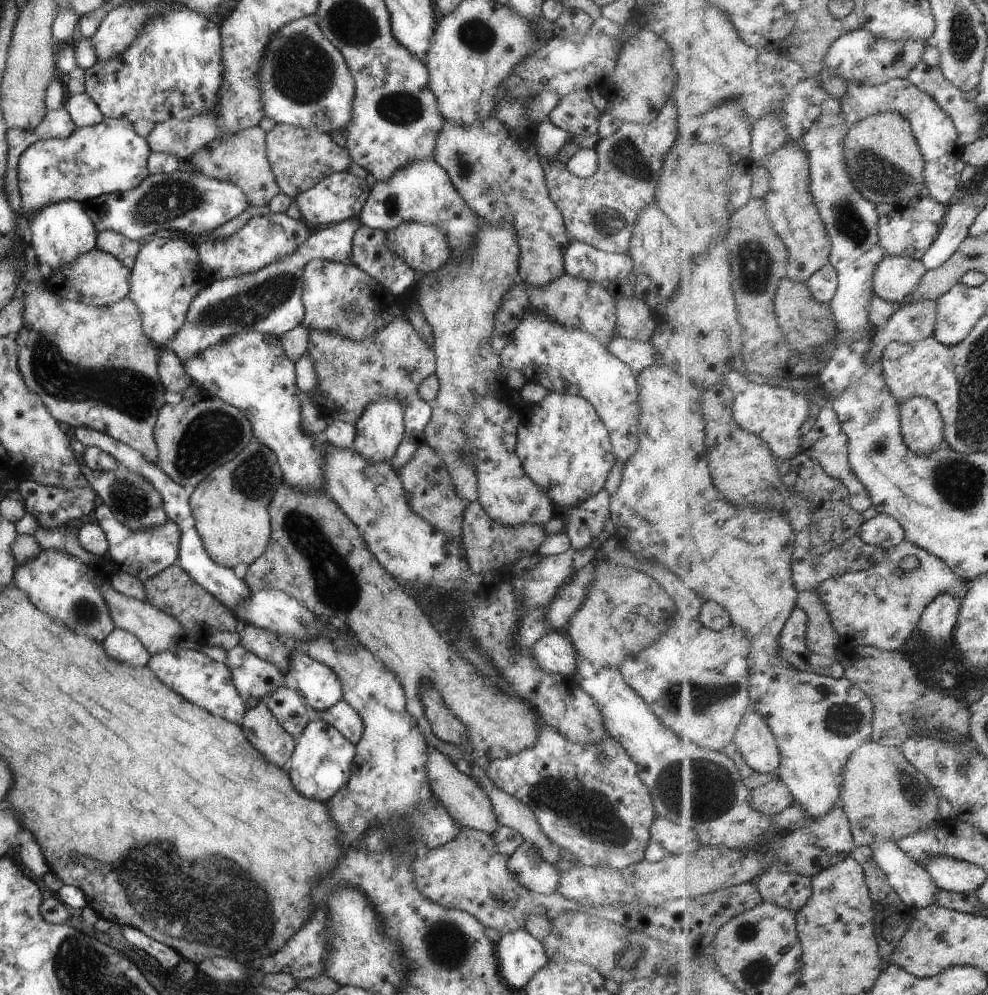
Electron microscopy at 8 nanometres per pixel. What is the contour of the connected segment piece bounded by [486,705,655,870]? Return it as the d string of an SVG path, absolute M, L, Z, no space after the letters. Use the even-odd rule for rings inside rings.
M529 706L540 726L538 737L531 748L504 759L488 762L486 775L498 788L513 795L531 809L542 833L553 845L575 855L576 864L608 866L615 870L644 858L648 845L648 828L655 818L649 789L639 780L635 763L625 749L613 738L605 737L598 743L582 745L565 740L556 730L547 726L537 710ZM581 780L597 780L597 790L588 790Z

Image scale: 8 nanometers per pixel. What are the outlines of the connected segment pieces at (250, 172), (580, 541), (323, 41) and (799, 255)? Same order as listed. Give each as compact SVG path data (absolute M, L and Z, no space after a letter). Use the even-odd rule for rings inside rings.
M255 125L238 130L227 139L214 138L190 154L188 158L190 168L204 177L233 183L245 195L249 205L265 206L280 192L266 157L265 135L266 133Z
M605 489L589 496L575 506L554 505L554 514L565 523L564 533L575 550L586 549L595 539L603 538L605 520L609 518L609 497Z
M313 17L288 22L271 36L259 63L258 81L264 116L276 123L315 129L330 136L335 130L343 133L344 126L351 120L354 82L350 70L343 55L325 38Z
M788 142L766 160L762 170L767 170L771 178L765 196L769 217L775 232L790 251L787 277L795 282L807 283L815 273L830 263L832 247L828 230L810 191L808 154L799 145Z

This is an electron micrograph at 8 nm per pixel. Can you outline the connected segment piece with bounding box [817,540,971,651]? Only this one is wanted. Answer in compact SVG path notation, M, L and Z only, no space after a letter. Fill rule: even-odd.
M905 540L898 546L888 548L887 552L887 562L882 565L827 579L817 588L845 646L875 647L882 651L901 650L915 628L919 628L927 606L939 594L953 593L962 600L968 593L971 585L943 559L923 547ZM911 555L919 559L921 566L914 571L903 570L899 564Z

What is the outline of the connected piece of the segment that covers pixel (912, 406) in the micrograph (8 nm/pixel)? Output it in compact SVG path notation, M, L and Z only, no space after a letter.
M913 397L901 408L902 435L911 450L930 455L946 444L944 418L931 399Z

